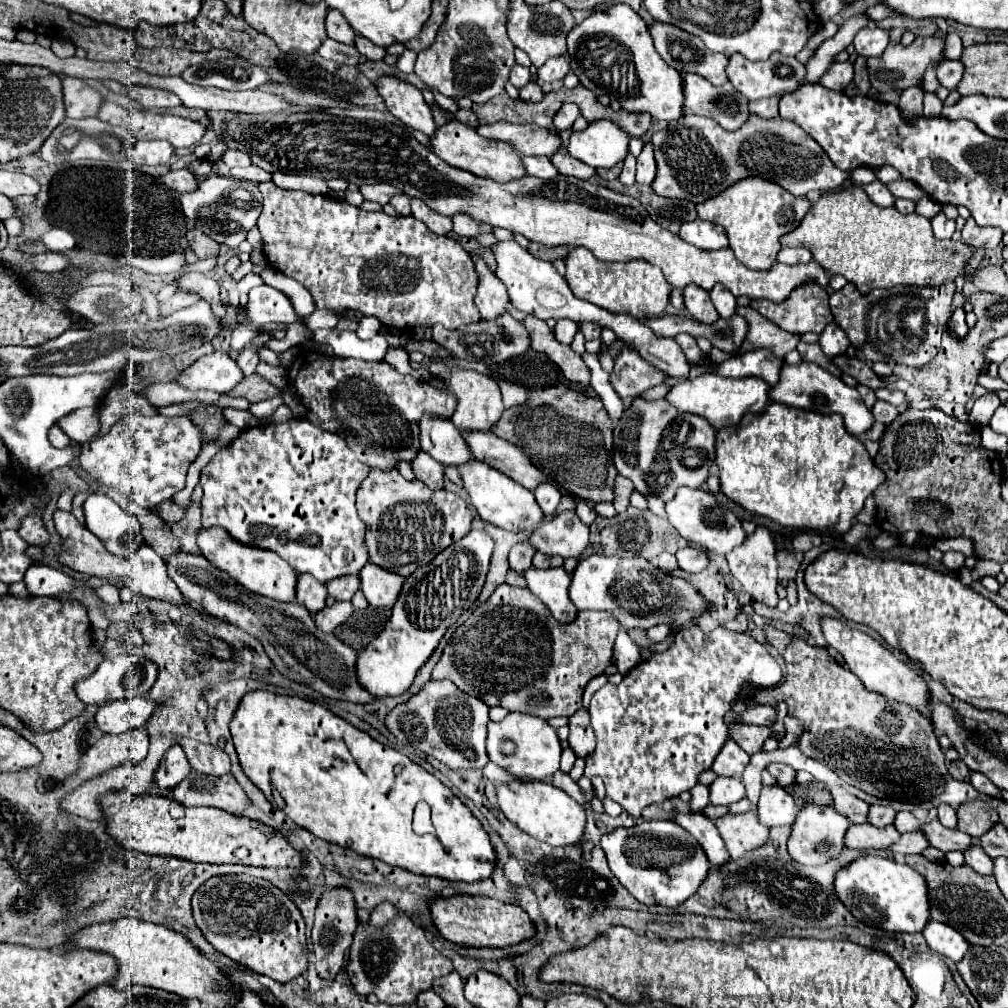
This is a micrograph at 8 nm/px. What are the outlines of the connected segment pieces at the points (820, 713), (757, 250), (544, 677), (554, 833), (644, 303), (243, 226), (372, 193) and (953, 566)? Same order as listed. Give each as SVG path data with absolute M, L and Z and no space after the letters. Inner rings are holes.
M771 625L765 627L765 633L767 633L767 641L775 645L779 653L785 657L787 675L783 683L777 687L771 687L767 691L753 691L753 699L757 703L779 703L779 701L787 703L789 715L805 723L805 731L797 741L797 745L807 757L825 763L841 779L879 799L925 803L943 793L947 779L945 755L933 733L933 725L925 715L907 707L905 703L889 701L879 693L867 691L865 685L849 669L841 667L829 655L827 649L811 647L803 639L787 635Z
M745 179L743 183L735 183L735 187L729 187L717 197L699 203L697 215L699 219L715 221L725 229L729 247L745 267L765 271L775 263L777 251L781 249L781 235L793 231L809 209L811 203L807 197L795 197L789 191L781 191L779 185L767 183L765 179Z
M499 585L495 593L479 605L471 617L457 627L449 639L443 657L433 669L433 679L451 679L461 691L483 699L489 707L501 705L509 711L519 711L537 717L569 717L581 709L581 695L585 685L601 675L611 665L613 641L619 631L619 621L605 611L579 611L573 623L551 623L551 613L543 603L531 595L529 589Z
M523 781L511 785L497 787L497 801L505 817L515 823L519 829L529 833L531 837L545 841L553 847L563 845L579 845L585 833L585 809L573 801L565 791L557 789L551 783L541 781Z
M575 247L569 257L565 259L567 265L567 283L571 291L589 303L595 303L601 309L611 313L625 313L635 319L645 317L659 317L671 295L671 285L665 281L659 267L651 267L643 261L629 261L629 263L601 263L597 261L585 247Z
M211 175L207 179L201 179L193 193L183 193L179 199L183 215L195 225L195 229L209 235L217 243L233 249L239 247L247 239L249 229L255 227L261 215L261 201L263 197L255 183L239 181L233 177L221 177L221 175ZM237 199L247 201L247 207L237 207Z
M377 183L377 185L361 185L359 187L359 193L363 195L363 199L367 201L375 201L379 205L387 205L389 199L393 195L399 195L401 191L397 187L391 187L387 183Z
M947 551L943 555L943 565L949 569L949 571L959 571L965 563L965 555L963 553L957 553L957 551Z

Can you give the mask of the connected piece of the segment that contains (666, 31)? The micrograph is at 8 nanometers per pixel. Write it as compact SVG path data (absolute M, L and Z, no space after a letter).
M659 21L653 23L653 25L649 27L649 31L651 31L651 35L653 35L653 43L655 43L657 53L663 57L663 61L665 61L669 67L673 67L673 69L677 69L677 71L681 71L681 73L697 73L697 75L709 79L713 85L723 85L723 83L729 81L729 79L727 79L727 73L725 73L725 67L727 67L727 61L729 61L729 59L727 59L723 53L711 53L699 37L693 37L691 33L681 31L681 29L675 27L675 25L667 25L667 23L663 25L663 23L659 23Z

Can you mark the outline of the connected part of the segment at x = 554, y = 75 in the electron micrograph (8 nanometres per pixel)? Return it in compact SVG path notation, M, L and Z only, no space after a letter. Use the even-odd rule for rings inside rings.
M547 59L547 63L537 71L537 77L545 83L553 83L553 81L561 81L565 79L565 75L571 71L569 67L569 59Z

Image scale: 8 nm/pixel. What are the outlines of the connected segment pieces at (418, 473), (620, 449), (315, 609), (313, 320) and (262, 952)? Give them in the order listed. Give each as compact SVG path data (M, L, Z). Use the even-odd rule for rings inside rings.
M419 451L417 459L411 463L415 477L419 481L423 481L429 489L443 489L445 487L445 473L443 473L443 465L435 463L435 459L431 459L431 455L427 455L425 451Z
M635 397L615 425L613 461L619 475L633 481L641 495L655 495L671 501L681 485L699 489L715 461L715 429L707 419L675 409L667 399L647 401ZM633 435L637 435L637 453L633 455Z
M299 575L297 581L297 603L303 605L311 615L319 613L325 607L327 589L317 579L311 579L311 575Z
M315 309L311 315L303 317L303 323L309 331L317 331L317 329L333 329L339 321L339 315L335 315L335 311L327 311L327 309Z
M221 875L207 879L193 895L193 917L205 939L235 963L289 983L307 971L305 923L291 899L265 879Z

